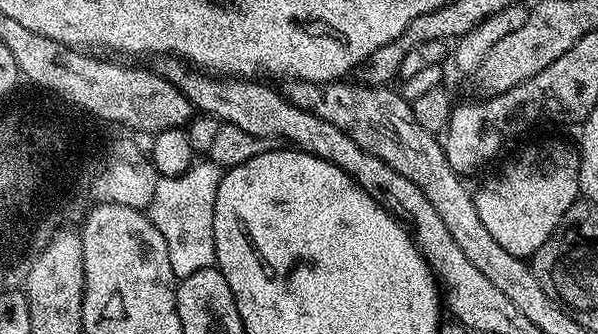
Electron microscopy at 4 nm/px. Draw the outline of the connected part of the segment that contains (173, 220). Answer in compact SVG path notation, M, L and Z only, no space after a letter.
M211 160L197 161L185 174L159 177L153 200L146 209L148 219L162 232L166 252L170 252L170 268L177 279L194 276L202 268L216 266L214 248L214 200L218 196L221 167Z

